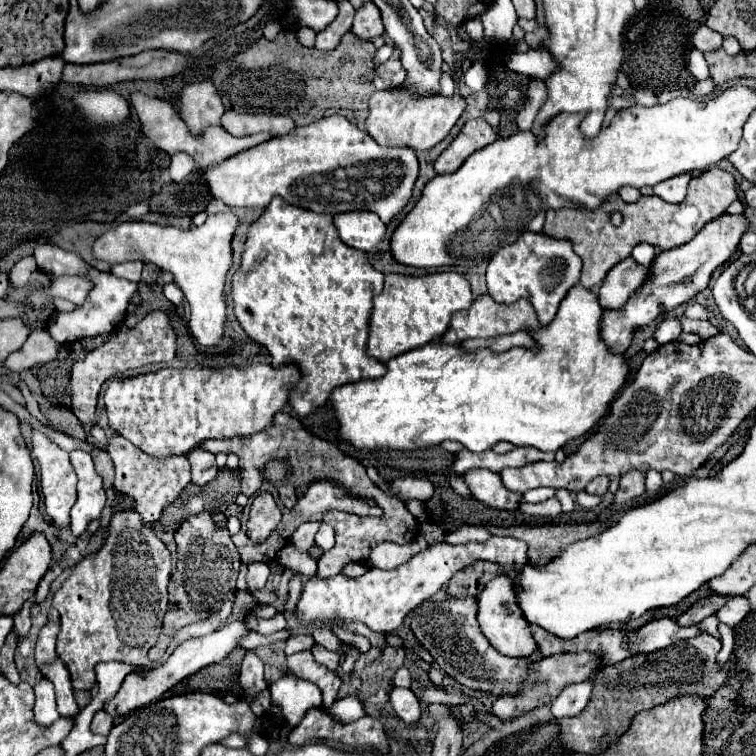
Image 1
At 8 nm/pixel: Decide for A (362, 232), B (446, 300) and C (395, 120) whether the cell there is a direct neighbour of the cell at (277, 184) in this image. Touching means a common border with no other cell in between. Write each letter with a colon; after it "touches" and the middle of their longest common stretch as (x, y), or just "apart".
A: touches (363, 209)
B: apart
C: touches (387, 145)

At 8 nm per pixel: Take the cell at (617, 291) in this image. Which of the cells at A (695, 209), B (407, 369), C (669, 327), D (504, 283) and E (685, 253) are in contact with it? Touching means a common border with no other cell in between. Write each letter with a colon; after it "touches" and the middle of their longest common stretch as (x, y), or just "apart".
A: touches (610, 269)
B: touches (599, 302)
C: apart
D: apart
E: touches (631, 295)

